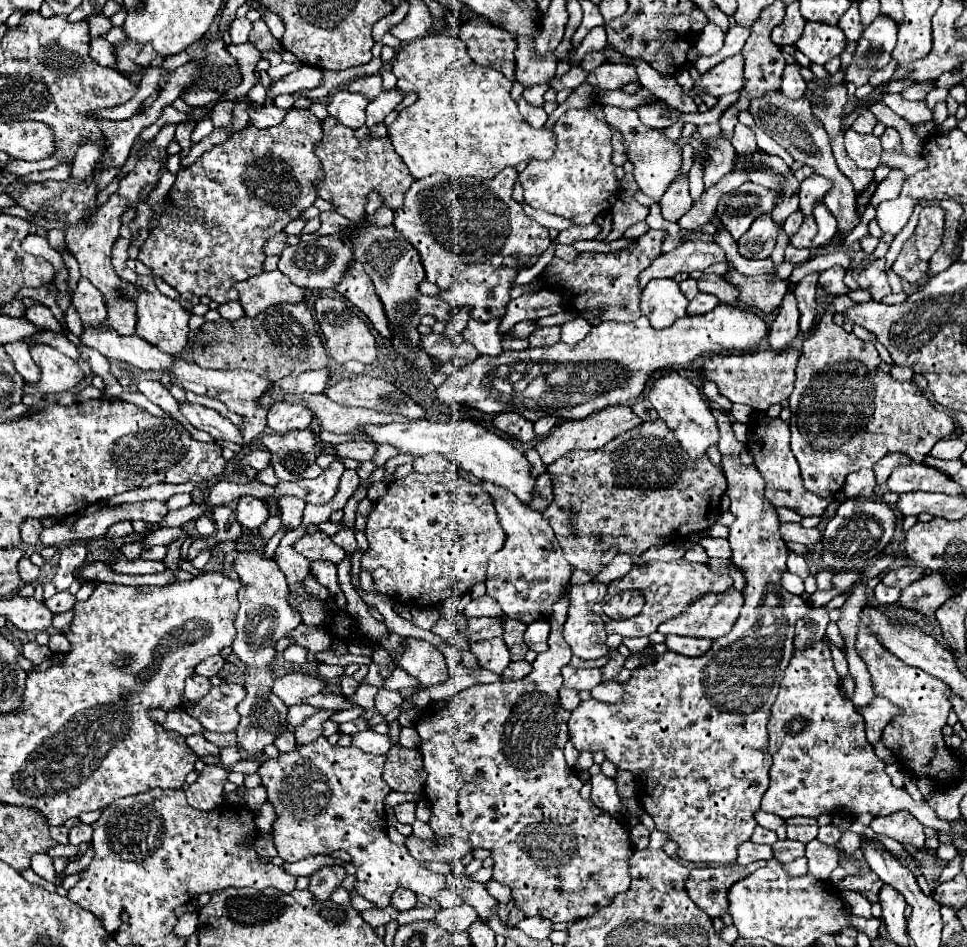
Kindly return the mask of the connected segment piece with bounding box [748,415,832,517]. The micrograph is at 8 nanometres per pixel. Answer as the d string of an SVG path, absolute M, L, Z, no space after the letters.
M756 415L756 421L752 423L752 435L750 435L748 449L754 455L754 465L758 467L758 471L762 473L762 477L766 481L766 499L774 507L788 507L788 509L800 513L802 517L814 517L814 515L822 517L824 515L824 511L832 503L832 499L814 495L804 489L798 461L794 459L794 455L790 451L790 427L786 421L782 421L780 417L770 419L768 415Z

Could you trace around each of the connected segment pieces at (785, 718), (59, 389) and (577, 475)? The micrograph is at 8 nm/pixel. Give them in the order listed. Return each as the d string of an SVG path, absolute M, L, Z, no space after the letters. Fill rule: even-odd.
M824 641L808 645L802 651L796 651L794 657L790 659L784 679L780 681L778 697L770 709L768 733L770 733L770 755L774 763L770 767L770 787L760 803L762 811L774 813L786 821L790 817L818 817L822 813L860 815L870 811L874 815L890 815L894 811L906 809L918 821L922 821L926 827L934 827L938 833L942 831L946 833L950 829L950 823L942 821L926 801L914 801L904 789L896 789L890 783L890 777L884 771L884 763L874 755L874 749L866 739L862 715L856 713L854 703L840 693L840 677L834 671L832 655ZM796 717L802 717L806 725L798 735L788 735L786 725Z
M42 343L30 345L30 355L34 363L40 367L40 379L36 383L24 383L22 391L26 395L50 395L64 393L80 385L84 379L82 369L70 357L54 351L54 347L46 347Z
M662 419L618 435L602 451L570 451L547 471L554 483L554 503L544 511L544 517L550 521L566 561L574 569L594 575L602 571L600 557L612 545L642 565L640 555L646 549L708 531L716 523L716 513L720 515L720 499L726 493L720 465L714 465L706 455L692 461ZM666 471L674 471L668 487ZM566 507L578 507L578 539L570 539Z

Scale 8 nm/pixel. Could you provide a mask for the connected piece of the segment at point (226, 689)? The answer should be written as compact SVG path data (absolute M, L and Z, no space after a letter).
M224 681L222 685L212 687L196 705L190 705L182 697L182 709L188 711L194 719L198 719L204 729L230 733L238 727L240 715L236 711L236 705L244 699L244 695L246 689L242 685Z

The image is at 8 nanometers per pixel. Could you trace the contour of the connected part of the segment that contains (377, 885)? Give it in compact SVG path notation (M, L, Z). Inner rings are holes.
M318 737L312 743L296 745L294 751L266 759L258 769L262 787L276 811L272 839L278 857L294 863L308 855L324 855L336 849L346 851L356 867L356 891L380 909L388 907L398 887L430 899L444 887L444 875L426 869L404 845L388 839L384 797L390 793L390 787L382 779L384 759L384 755L360 753L352 745L330 745L326 737Z

